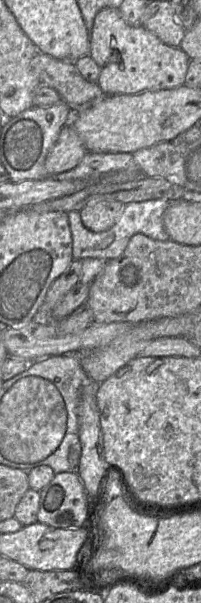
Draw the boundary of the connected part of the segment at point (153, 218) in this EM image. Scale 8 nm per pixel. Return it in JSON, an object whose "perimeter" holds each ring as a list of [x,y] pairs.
{"perimeter":[[[154,199],[142,202],[130,202],[124,205],[122,214],[114,225],[102,232],[92,232],[82,223],[80,211],[68,212],[68,223],[72,235],[73,259],[96,258],[103,261],[120,257],[135,234],[144,234],[151,239],[168,241],[170,239],[163,224],[163,215],[171,201]]]}

